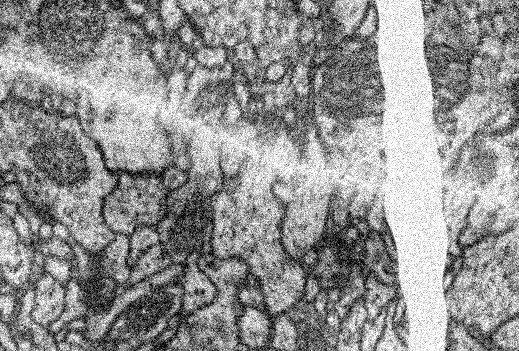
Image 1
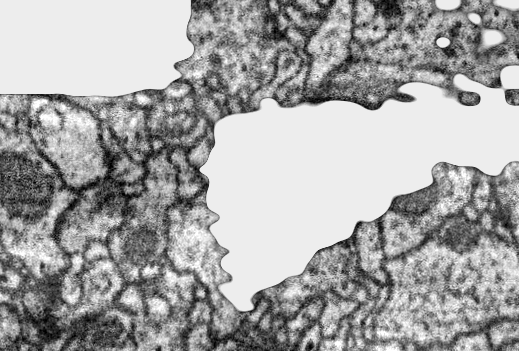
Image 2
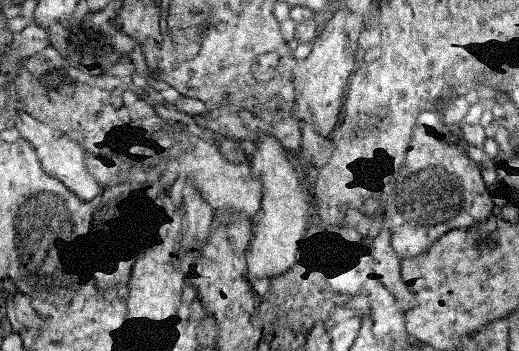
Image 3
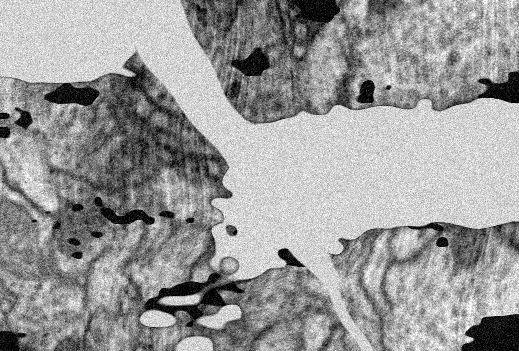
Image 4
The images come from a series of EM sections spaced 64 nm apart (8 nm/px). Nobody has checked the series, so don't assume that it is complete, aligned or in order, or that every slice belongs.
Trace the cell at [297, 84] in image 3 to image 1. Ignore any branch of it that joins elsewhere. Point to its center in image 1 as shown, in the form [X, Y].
[350, 7]

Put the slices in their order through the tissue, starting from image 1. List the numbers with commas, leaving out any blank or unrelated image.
1, 2, 4, 3

